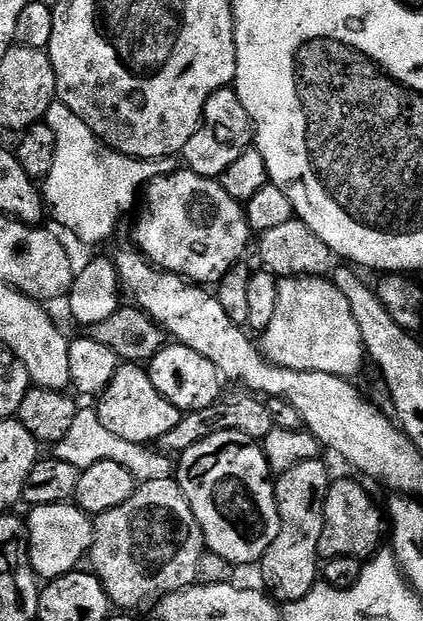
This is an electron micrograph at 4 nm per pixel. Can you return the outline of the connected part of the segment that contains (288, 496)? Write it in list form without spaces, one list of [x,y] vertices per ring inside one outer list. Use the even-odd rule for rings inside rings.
[[[321,459],[303,461],[275,479],[281,528],[279,537],[263,553],[259,570],[264,590],[281,605],[307,597],[319,583],[319,537],[323,537],[325,498],[331,482],[331,474],[323,464]]]

